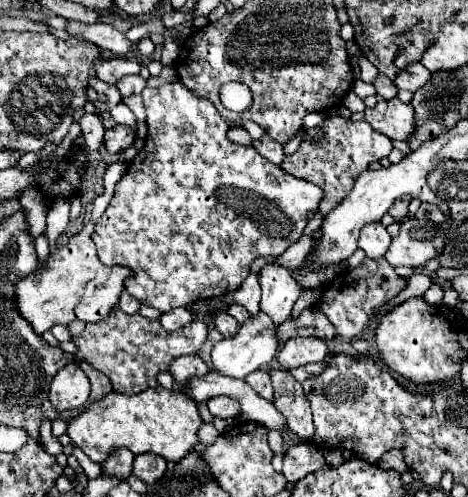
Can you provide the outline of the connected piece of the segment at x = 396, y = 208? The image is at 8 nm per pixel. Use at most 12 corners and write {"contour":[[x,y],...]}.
{"contour":[[399,198],[389,208],[397,222],[407,218],[409,200]]}

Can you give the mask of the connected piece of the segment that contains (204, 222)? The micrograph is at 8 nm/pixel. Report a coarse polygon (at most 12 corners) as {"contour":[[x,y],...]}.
{"contour":[[179,80],[91,236],[169,312],[235,292],[323,190]]}

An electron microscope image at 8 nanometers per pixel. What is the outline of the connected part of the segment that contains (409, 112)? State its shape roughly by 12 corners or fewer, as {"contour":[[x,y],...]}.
{"contour":[[399,98],[379,100],[365,120],[391,140],[415,134],[415,112]]}

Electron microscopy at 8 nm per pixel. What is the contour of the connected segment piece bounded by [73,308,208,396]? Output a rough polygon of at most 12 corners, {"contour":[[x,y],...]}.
{"contour":[[121,308],[73,338],[119,394],[197,354],[208,326],[165,332]]}

